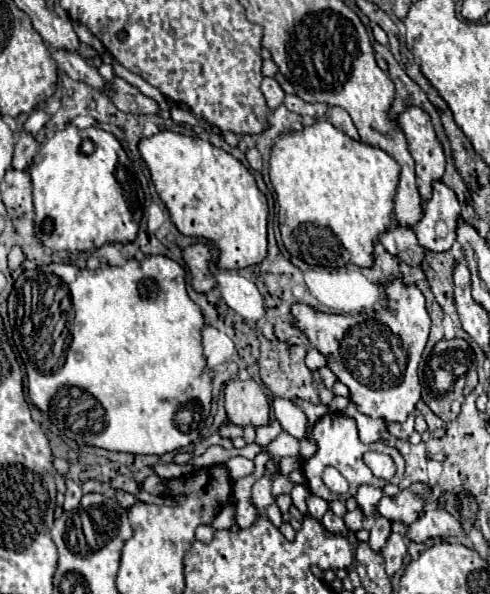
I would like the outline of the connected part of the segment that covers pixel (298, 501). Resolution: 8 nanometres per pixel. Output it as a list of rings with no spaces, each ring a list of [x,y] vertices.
[[[303,484],[295,485],[290,493],[293,505],[303,514],[303,516],[307,515],[308,513],[306,498],[309,496],[309,494],[309,489]]]

